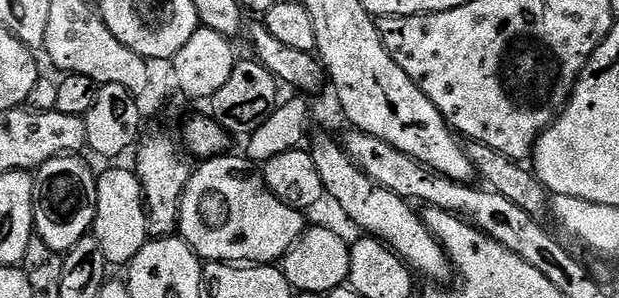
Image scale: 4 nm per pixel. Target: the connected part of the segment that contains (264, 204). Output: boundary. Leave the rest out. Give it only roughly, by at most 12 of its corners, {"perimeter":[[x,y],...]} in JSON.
{"perimeter":[[246,156],[208,157],[178,236],[207,263],[282,262],[308,228]]}

